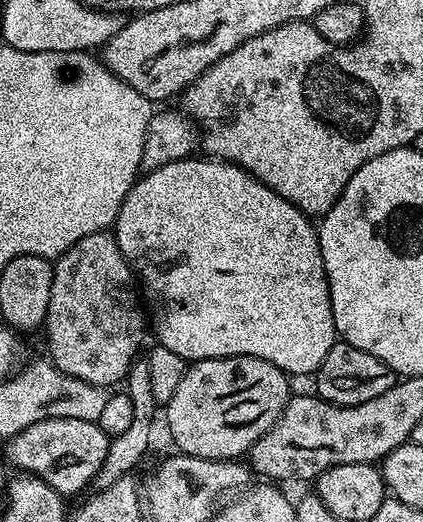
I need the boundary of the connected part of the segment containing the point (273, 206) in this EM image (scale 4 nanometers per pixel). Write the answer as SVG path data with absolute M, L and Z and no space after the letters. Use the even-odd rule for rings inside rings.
M194 155L184 157L175 163L167 163L167 167L148 170L144 175L138 176L131 191L127 191L127 199L123 199L123 207L119 207L115 236L119 243L119 251L123 251L140 284L144 288L146 285L154 293L151 325L152 328L153 325L157 328L156 340L163 347L167 347L167 351L175 351L175 355L179 355L187 363L216 357L258 357L267 359L267 363L275 363L275 367L282 369L286 375L294 375L293 373L313 375L323 363L323 359L327 359L327 351L331 351L333 342L338 340L335 319L331 311L329 280L314 222L306 217L299 207L287 203L283 195L271 191L271 187L255 179L243 167L208 155Z

